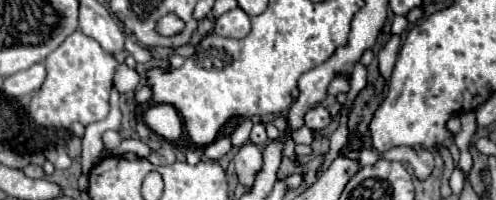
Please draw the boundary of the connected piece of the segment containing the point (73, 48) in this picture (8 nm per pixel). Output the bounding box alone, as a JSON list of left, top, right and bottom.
[27,31,119,129]

